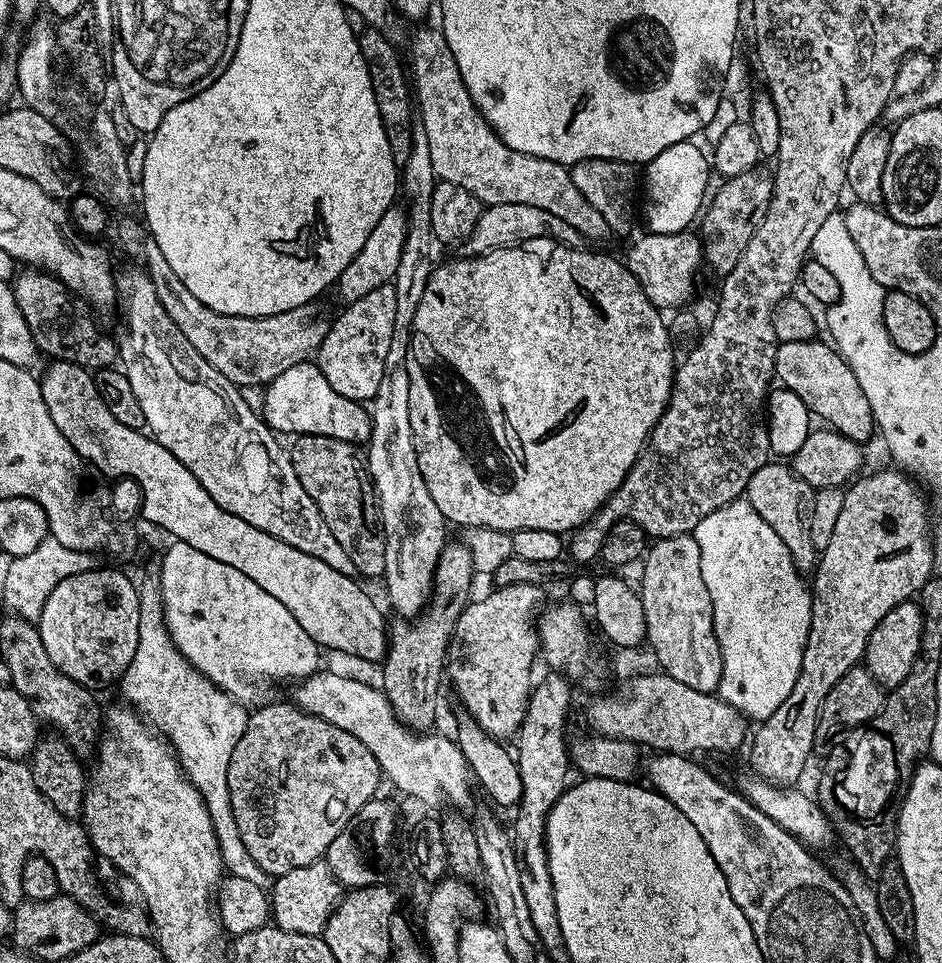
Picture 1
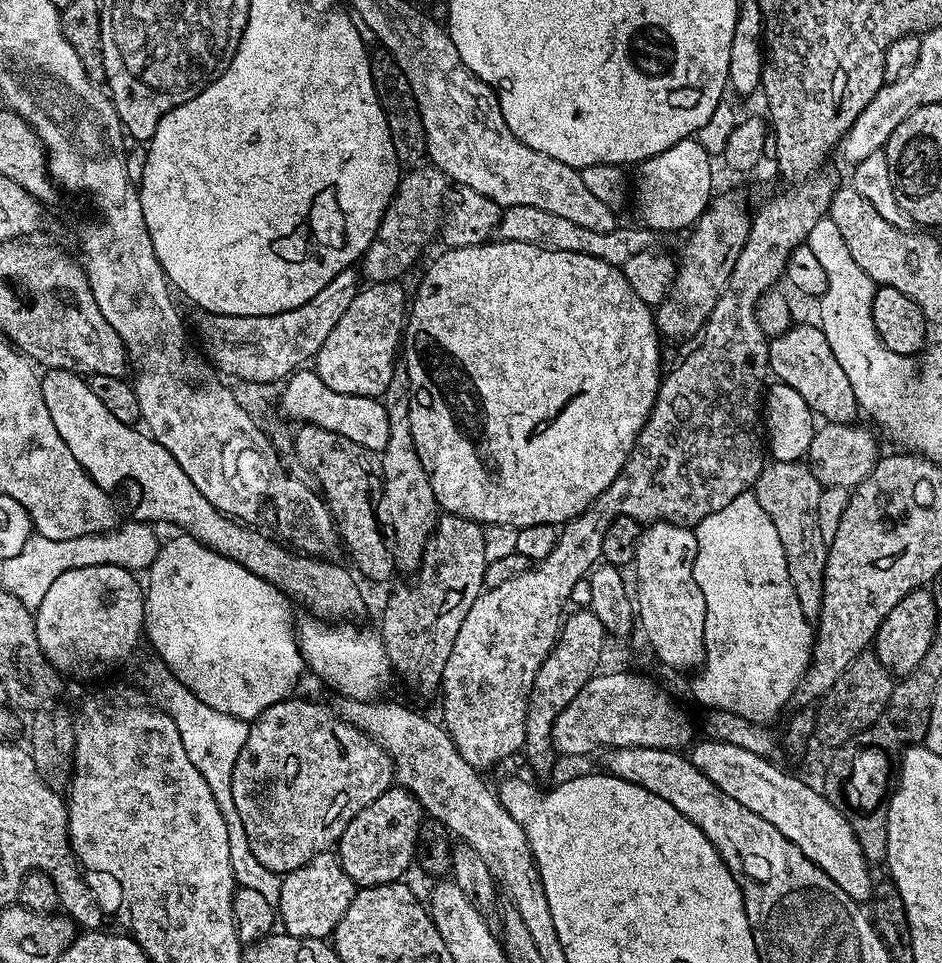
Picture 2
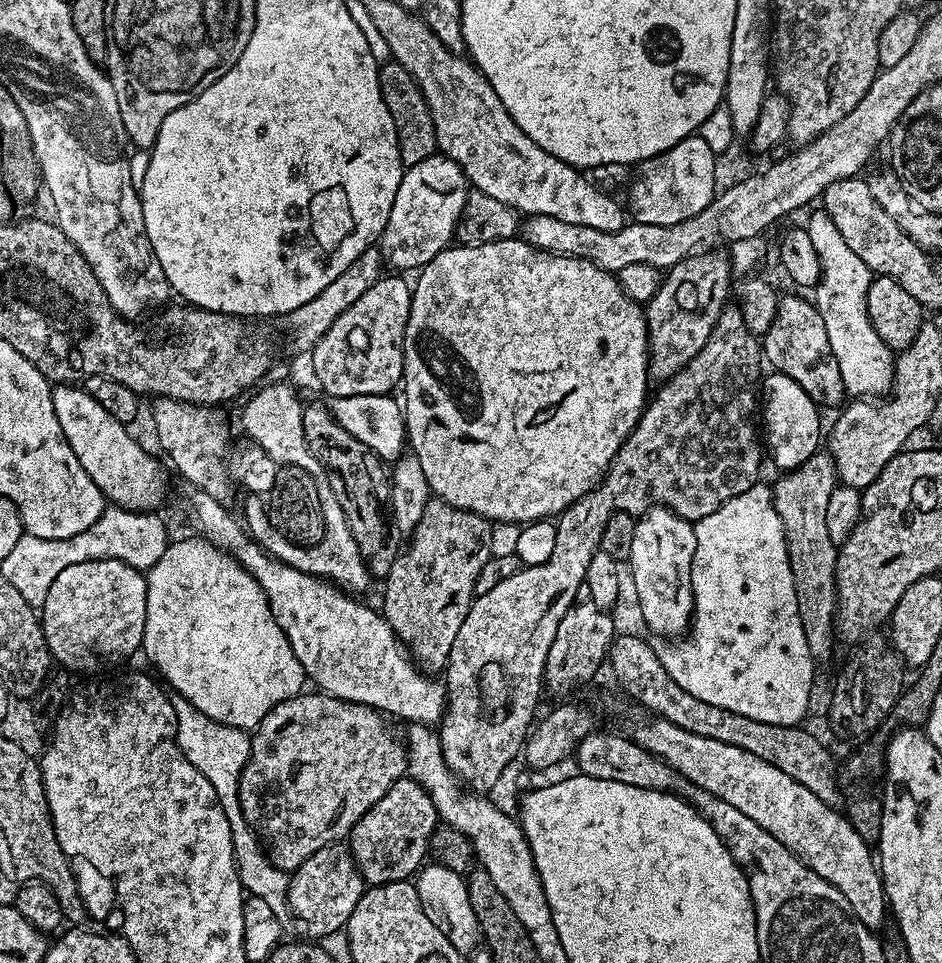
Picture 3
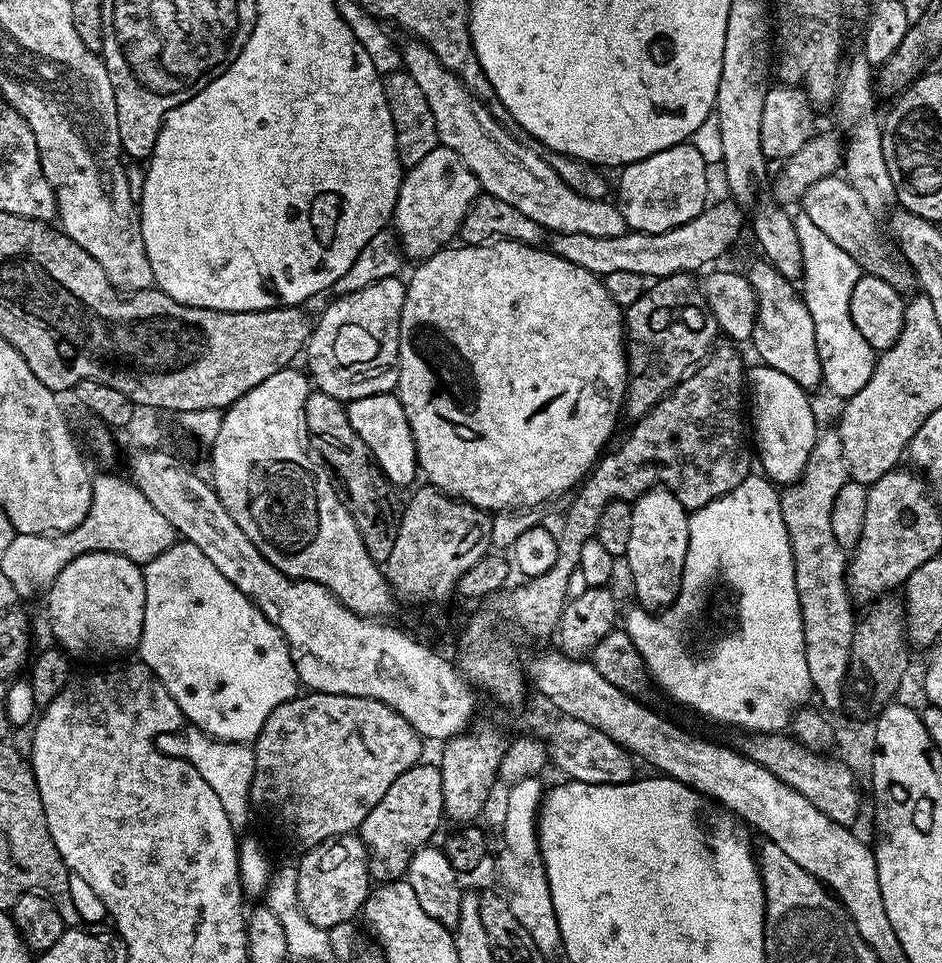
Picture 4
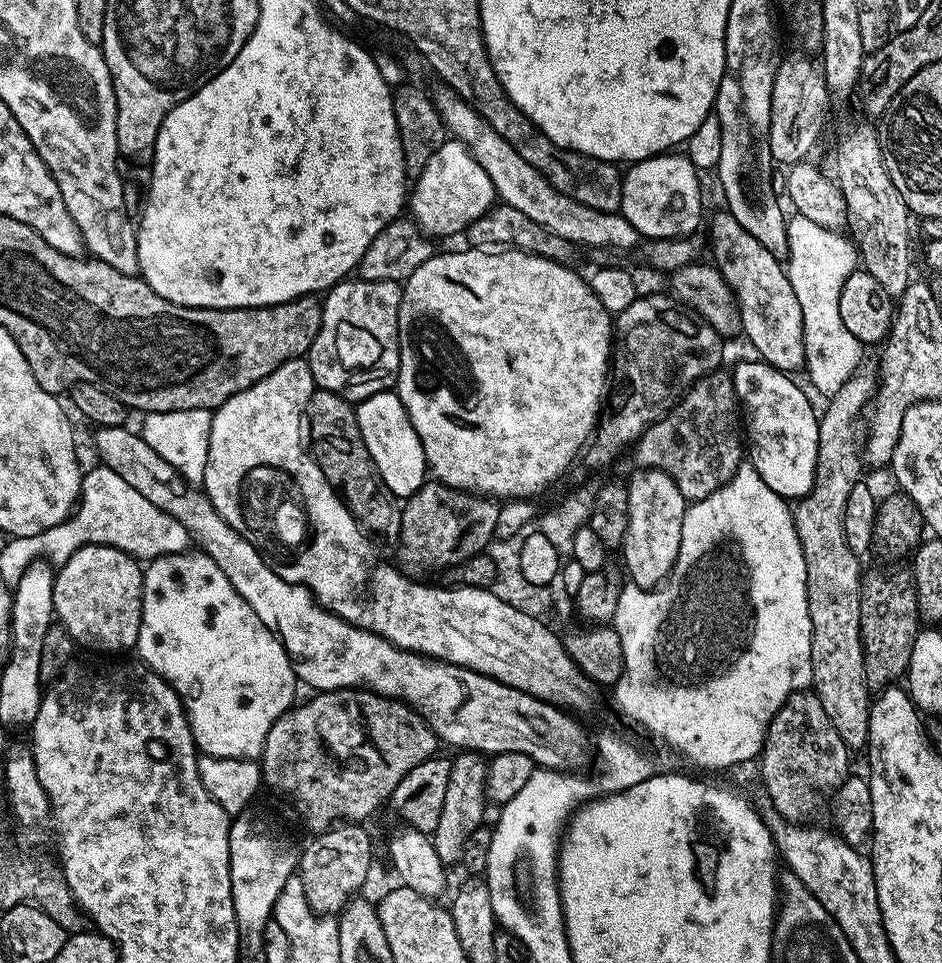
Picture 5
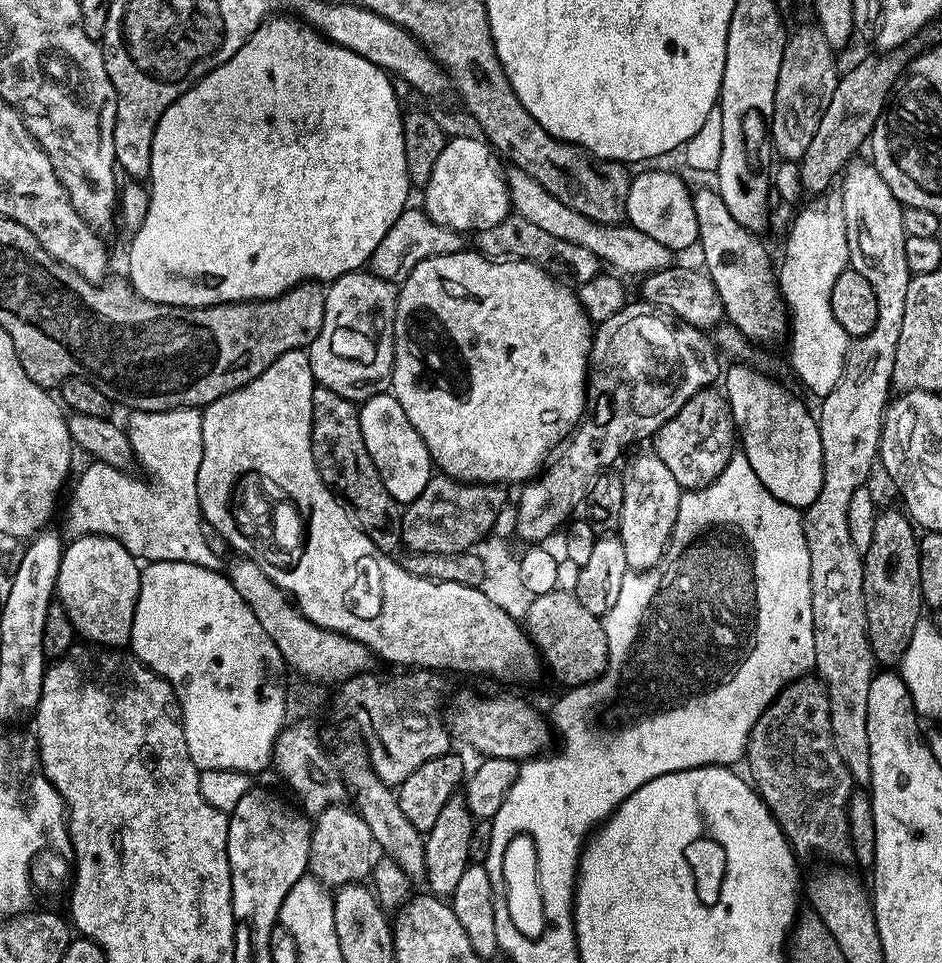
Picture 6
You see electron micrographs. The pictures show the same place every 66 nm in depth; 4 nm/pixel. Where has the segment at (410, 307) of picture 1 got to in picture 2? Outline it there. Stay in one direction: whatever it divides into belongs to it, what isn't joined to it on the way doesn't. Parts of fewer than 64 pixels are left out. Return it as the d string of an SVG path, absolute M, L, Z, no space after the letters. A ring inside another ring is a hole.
M398 364L392 372L389 385L380 397L390 422L390 434L387 436L384 451L380 454L380 473L382 508L383 511L384 508L386 510L384 516L393 542L393 557L401 571L404 569L412 572L419 567L425 546L432 536L438 519L438 505L428 475L418 458L413 434L410 433L408 390L406 367Z

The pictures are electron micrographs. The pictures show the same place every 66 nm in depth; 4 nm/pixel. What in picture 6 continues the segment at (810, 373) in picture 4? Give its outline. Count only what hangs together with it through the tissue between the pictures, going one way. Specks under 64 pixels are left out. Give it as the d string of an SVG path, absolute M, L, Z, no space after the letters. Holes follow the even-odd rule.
M715 187L700 188L698 190L695 189L695 191L692 192L692 201L694 202L694 218L698 218L698 252L701 252L701 254L704 255L704 265L702 265L702 268L703 268L703 271L707 273L707 276L709 277L709 279L711 279L713 282L714 290L717 291L718 298L721 300L721 306L723 308L723 315L726 317L727 323L732 324L734 327L736 327L737 330L739 330L741 332L741 334L743 334L745 340L747 340L749 342L755 342L757 345L759 345L758 343L768 344L771 342L771 340L778 339L779 336L783 334L783 332L785 335L785 332L786 332L786 305L780 295L780 285L778 283L777 273L774 271L774 264L773 264L773 268L772 268L772 260L770 257L768 257L768 252L766 249L764 249L763 242L760 241L761 237L759 235L757 235L757 233L750 231L749 228L747 228L746 226L742 226L741 224L739 224L737 222L737 220L735 220L734 214L730 214L730 209L728 209L728 207L726 206L726 202L722 202L720 193L719 193L719 191L717 191L717 189Z

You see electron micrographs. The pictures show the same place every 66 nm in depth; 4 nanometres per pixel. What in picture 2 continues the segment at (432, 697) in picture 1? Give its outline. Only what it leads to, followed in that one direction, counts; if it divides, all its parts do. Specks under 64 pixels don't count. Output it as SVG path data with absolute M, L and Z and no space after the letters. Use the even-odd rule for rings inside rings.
M441 515L437 519L432 536L425 546L419 567L416 568L413 580L409 584L400 584L388 596L384 604L384 613L380 616L378 631L384 640L384 649L388 660L392 663L393 673L404 679L404 684L412 692L420 696L428 696L440 688L442 670L446 666L446 658L450 658L450 650L454 650L454 638L458 638L458 630L462 630L462 622L470 606L479 598L484 588L484 567L488 565L484 546L484 530L474 520L461 516Z

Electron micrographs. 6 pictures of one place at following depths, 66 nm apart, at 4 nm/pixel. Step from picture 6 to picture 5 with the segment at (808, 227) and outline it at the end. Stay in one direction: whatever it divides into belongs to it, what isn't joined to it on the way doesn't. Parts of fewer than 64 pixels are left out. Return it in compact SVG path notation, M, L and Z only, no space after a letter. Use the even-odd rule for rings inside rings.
M796 214L793 217L788 220L786 271L790 286L794 286L798 306L802 306L806 373L824 398L831 398L846 386L865 359L865 345L842 326L842 314L838 310L842 286L848 275L857 271L858 253L855 243L847 235L840 236L844 234L818 226L818 222L810 222L805 216Z

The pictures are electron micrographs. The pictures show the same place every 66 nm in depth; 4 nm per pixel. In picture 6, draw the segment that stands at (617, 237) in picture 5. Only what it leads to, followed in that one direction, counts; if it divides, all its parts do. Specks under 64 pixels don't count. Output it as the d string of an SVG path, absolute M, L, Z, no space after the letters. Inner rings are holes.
M509 167L506 179L508 181L508 199L515 215L526 218L526 222L534 222L534 226L554 234L554 238L574 242L574 246L586 246L586 250L590 250L590 254L597 256L607 267L608 264L612 267L609 269L615 270L625 277L643 278L652 272L662 271L664 268L673 266L674 254L670 249L662 246L662 242L656 241L655 238L649 238L646 234L642 234L642 230L632 227L631 224L627 222L619 224L594 222L590 218L578 214L576 210L570 210L570 206L566 206L566 202L558 202L558 198L554 198L554 194L550 194L550 190L546 190L544 186L534 182L534 178L530 178L530 174L517 168Z

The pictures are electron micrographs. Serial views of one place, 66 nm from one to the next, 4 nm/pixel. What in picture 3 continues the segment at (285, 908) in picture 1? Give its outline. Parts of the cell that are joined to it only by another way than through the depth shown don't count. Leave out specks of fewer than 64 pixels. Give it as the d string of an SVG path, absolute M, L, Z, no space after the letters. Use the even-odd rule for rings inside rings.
M340 842L328 844L310 854L310 858L306 858L306 862L302 862L302 866L291 873L288 881L288 910L304 923L305 930L312 935L309 937L332 936L347 925L365 890L364 879L347 847Z

